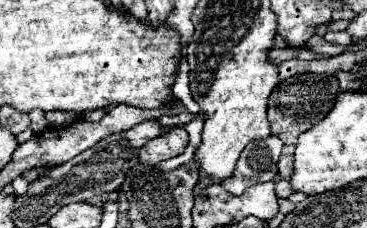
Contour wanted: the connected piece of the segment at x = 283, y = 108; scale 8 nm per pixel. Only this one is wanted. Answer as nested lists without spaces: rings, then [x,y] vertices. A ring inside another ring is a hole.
[[[306,74],[306,76],[290,76],[290,80],[282,80],[274,92],[270,94],[268,100],[268,120],[272,126],[272,134],[280,136],[284,142],[284,152],[280,156],[278,168],[280,168],[280,178],[290,180],[292,176],[292,162],[294,162],[294,146],[298,142],[298,136],[318,124],[334,106],[336,96],[340,94],[338,78],[336,76],[326,76],[326,74]]]

